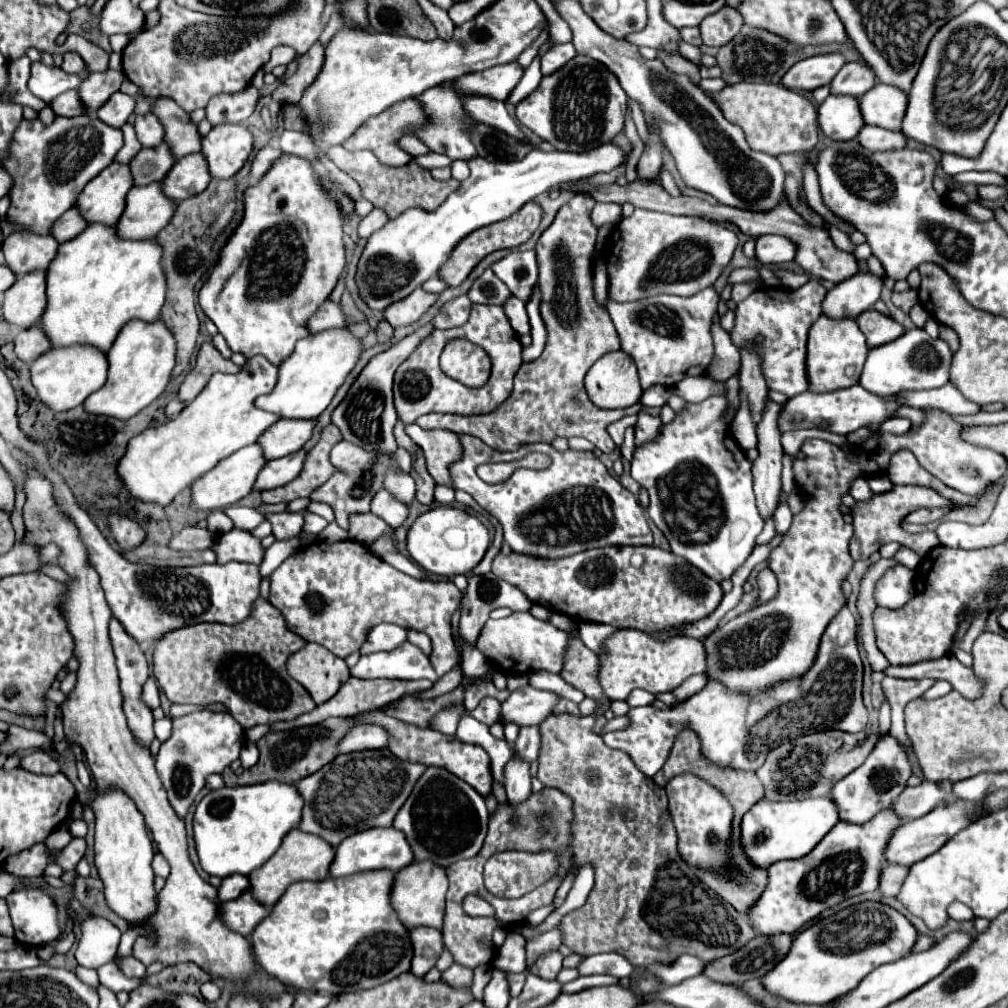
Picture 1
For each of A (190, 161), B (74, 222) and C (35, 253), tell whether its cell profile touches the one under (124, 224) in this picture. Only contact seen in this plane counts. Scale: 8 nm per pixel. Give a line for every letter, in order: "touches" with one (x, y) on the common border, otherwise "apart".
A: touches (165, 194)
B: apart
C: apart

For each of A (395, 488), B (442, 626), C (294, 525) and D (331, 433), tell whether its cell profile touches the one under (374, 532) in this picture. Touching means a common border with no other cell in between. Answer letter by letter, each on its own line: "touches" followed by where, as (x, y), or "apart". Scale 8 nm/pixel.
A: apart
B: touches (358, 541)
C: apart
D: apart

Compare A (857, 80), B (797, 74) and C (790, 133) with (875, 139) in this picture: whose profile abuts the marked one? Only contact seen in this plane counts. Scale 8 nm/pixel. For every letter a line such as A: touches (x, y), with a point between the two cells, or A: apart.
A: apart
B: apart
C: apart

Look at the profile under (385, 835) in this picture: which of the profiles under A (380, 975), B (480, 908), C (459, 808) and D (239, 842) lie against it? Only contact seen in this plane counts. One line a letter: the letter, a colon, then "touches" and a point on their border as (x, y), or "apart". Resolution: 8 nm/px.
A: touches (362, 872)
B: apart
C: touches (406, 840)
D: apart

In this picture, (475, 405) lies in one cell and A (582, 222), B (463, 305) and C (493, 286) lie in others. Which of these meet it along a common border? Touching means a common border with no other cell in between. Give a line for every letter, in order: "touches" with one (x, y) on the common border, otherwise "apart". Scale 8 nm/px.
A: touches (476, 414)
B: touches (458, 325)
C: touches (486, 304)

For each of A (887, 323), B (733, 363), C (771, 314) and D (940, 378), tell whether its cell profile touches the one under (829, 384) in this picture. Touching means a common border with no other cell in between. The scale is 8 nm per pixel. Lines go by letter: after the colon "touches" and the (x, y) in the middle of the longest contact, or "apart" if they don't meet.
A: touches (863, 333)
B: apart
C: touches (806, 352)
D: touches (863, 366)

